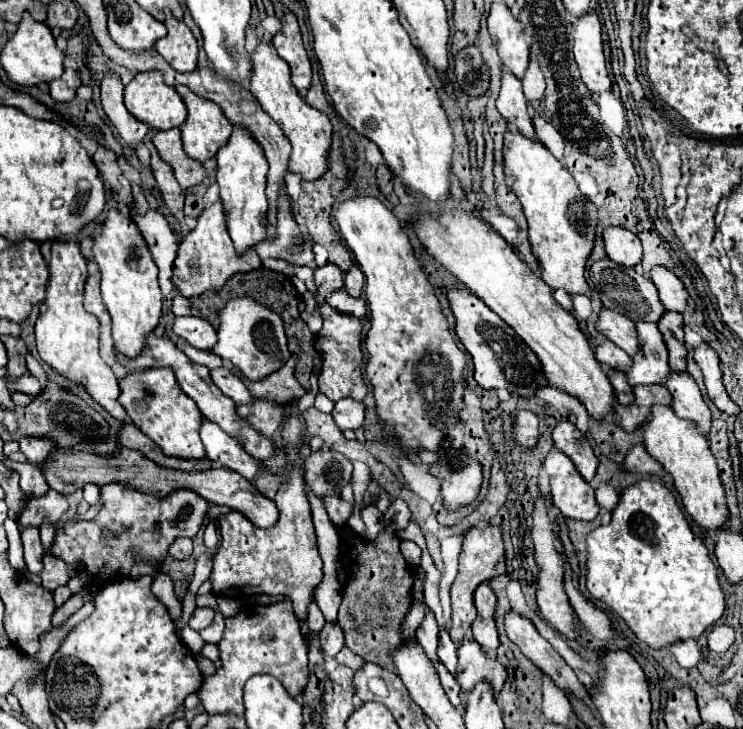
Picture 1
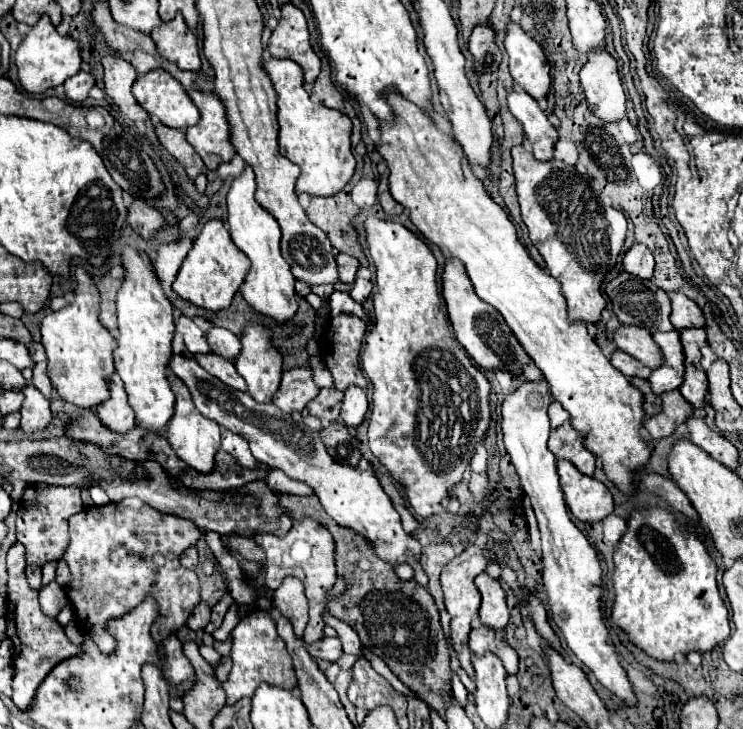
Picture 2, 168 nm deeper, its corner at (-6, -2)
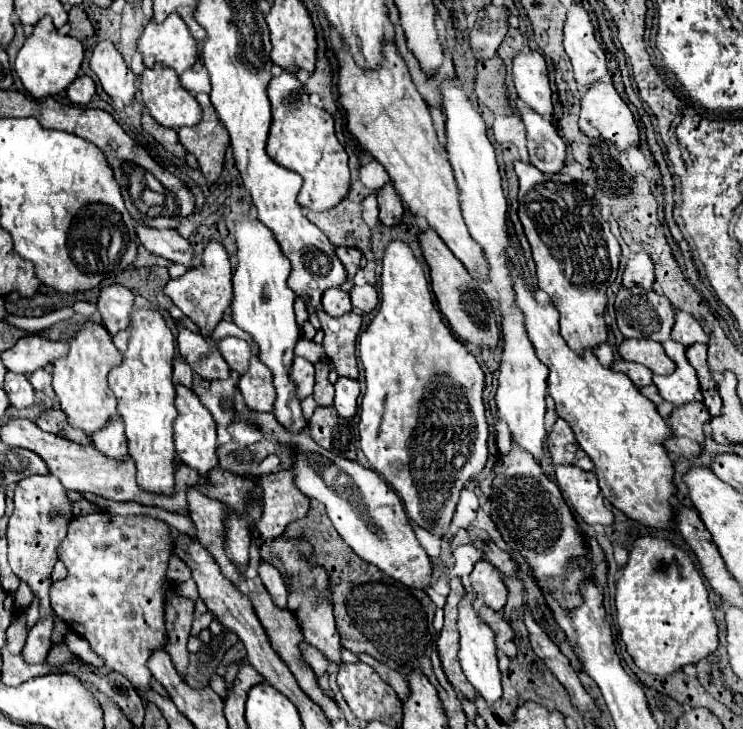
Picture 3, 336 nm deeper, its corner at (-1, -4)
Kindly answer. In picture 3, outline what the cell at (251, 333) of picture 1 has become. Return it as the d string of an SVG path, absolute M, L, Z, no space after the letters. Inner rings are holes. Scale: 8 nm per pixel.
M257 354L251 358L249 370L239 378L239 390L245 398L245 404L255 412L271 412L273 400L275 400L275 388L273 388L273 376L257 360Z

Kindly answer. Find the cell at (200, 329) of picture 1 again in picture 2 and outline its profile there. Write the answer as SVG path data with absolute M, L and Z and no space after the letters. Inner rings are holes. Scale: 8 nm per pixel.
M212 328L212 330L208 330L206 340L208 340L212 352L218 354L218 356L222 356L222 358L232 360L234 354L238 354L238 346L240 346L238 336L232 334L226 328Z

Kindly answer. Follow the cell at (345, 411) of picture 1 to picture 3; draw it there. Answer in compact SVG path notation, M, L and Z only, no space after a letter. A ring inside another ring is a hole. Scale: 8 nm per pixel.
M339 376L335 382L335 408L337 408L337 412L345 418L355 416L357 398L359 398L359 382L353 378Z

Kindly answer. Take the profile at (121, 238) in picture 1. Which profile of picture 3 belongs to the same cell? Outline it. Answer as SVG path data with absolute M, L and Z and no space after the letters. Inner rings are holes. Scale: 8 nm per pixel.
M133 308L129 326L129 348L121 366L109 372L109 388L117 398L119 416L125 424L125 436L129 444L129 456L137 466L137 484L151 492L173 496L175 488L175 444L173 422L177 418L175 386L171 382L175 336L167 328L165 320L151 310Z

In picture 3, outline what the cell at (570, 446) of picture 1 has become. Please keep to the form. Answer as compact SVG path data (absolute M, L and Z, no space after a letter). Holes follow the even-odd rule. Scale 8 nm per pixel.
M557 418L551 432L547 434L547 448L549 448L551 460L555 466L571 464L571 466L579 466L583 470L593 470L591 458L577 444L573 430L569 428L569 424L563 418Z

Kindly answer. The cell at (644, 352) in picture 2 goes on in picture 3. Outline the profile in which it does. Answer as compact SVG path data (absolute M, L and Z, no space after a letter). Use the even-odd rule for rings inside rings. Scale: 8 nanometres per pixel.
M645 338L623 340L619 344L619 354L623 360L647 366L653 374L673 374L675 372L675 364L669 360L663 346L653 340L645 340Z

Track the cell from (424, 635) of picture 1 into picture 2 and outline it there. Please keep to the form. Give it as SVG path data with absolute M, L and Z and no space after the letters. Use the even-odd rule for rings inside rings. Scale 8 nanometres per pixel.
M452 672L450 684L452 684L452 694L454 694L454 698L458 698L458 702L462 702L462 706L466 706L466 700L468 700L468 690L464 688L464 684L460 682L460 678L458 678L458 674L456 674L456 672Z

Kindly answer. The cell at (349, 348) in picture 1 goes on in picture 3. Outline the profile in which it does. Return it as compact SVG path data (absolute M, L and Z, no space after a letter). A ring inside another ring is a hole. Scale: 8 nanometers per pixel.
M317 310L317 316L325 332L325 340L323 340L325 354L335 364L337 374L347 378L359 378L355 342L361 330L361 314L347 312L339 318L333 318L327 312Z

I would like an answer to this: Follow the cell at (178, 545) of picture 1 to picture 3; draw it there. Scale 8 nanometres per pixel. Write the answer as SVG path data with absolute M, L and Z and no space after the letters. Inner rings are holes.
M171 556L169 558L169 568L167 568L167 578L173 584L181 584L181 582L191 578L191 572L189 572L187 564L183 564L183 560L179 560L177 556Z

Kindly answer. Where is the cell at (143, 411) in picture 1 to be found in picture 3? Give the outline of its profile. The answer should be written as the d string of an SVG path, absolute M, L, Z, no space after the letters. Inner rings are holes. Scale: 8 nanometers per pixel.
M177 386L177 398L175 406L179 410L179 416L175 420L175 448L177 456L193 470L197 470L203 478L207 478L207 472L217 466L217 432L215 432L215 420L211 412L201 404L197 394L191 388Z

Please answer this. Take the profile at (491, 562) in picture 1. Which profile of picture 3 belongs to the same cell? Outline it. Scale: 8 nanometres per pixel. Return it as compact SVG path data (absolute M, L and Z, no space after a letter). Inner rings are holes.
M451 578L451 594L447 596L447 604L445 604L445 626L439 634L437 640L437 652L439 652L439 660L441 666L445 670L447 680L451 682L451 686L467 700L475 702L475 688L473 684L469 684L469 680L465 678L465 674L461 672L459 660L457 660L457 652L459 652L459 632L457 632L457 604L459 598L465 594L465 586L461 582L461 578Z

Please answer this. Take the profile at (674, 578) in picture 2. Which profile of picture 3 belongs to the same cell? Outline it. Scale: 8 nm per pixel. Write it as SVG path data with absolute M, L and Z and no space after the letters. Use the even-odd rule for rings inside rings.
M639 538L617 582L617 626L633 662L647 674L667 676L715 652L717 624L707 600L707 588L687 556L669 540Z

